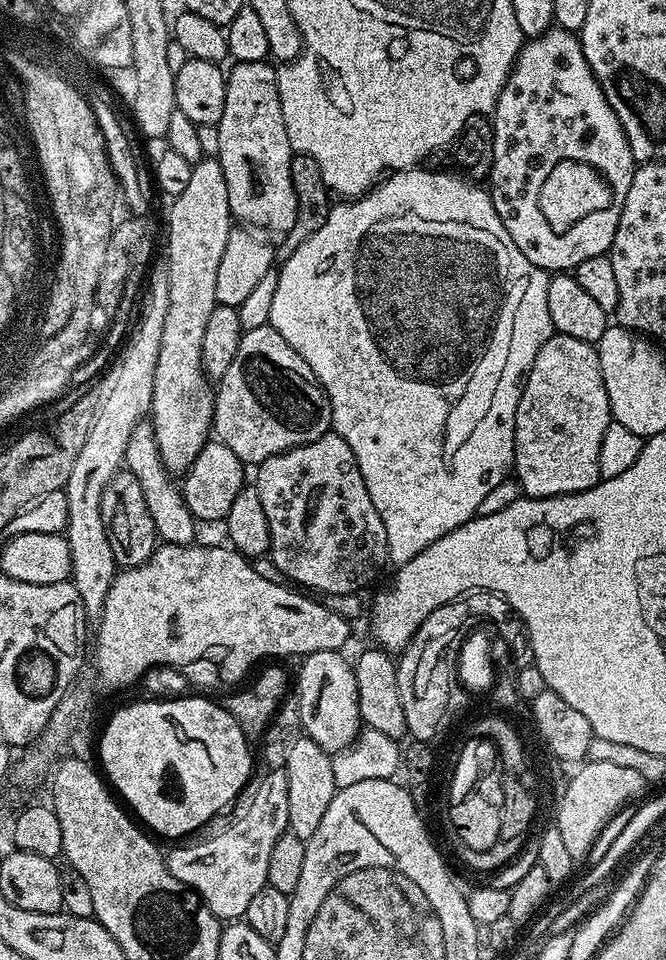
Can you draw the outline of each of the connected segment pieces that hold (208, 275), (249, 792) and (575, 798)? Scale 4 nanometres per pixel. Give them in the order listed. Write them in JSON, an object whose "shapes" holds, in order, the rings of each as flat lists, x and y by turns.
{"shapes":[[[201,158,192,166,190,182,186,190,172,201,168,212,168,253,166,259,170,274,170,310,166,314,166,326,162,326,162,350,158,350,158,366,154,370,154,394,150,421,156,431,158,450,165,467,172,474,183,474,198,458,204,445,209,443,212,432,212,415,216,405,216,392,208,383,202,362,202,334,206,334,206,322,210,310,216,308,214,281,218,279,218,262,222,262,222,250,226,250,226,238,234,227,234,217,226,194,226,178,222,174,219,159]],[[273,767,271,770,264,770,259,774,253,775,245,784,244,788,240,791,240,795,236,797,234,801,234,807,231,809,232,821,221,830,217,836,212,836,209,840,204,840,201,844,192,844,189,848,176,848,171,853,167,853,166,859,168,861,168,869,170,874,174,874,174,878,178,878,178,882,182,882,187,888,192,888,200,895,202,902,209,910,221,920,221,922,236,922,241,918,247,917,248,907,250,901,254,899,254,894,258,894,258,890,262,890,268,883,268,871,270,870,270,854,274,851,274,842,278,842,278,838,282,838,285,832,288,831,288,819,290,818,290,810,288,809,288,795,286,794,286,774,283,767]],[[588,760,577,768,580,769,573,774,572,781,565,786,564,793,560,796,554,827,558,830,558,834,562,834,562,843,565,844,572,861,584,862,587,861,591,847,607,823,622,809,639,801,645,795,646,785,638,770,630,770,614,762]]]}

